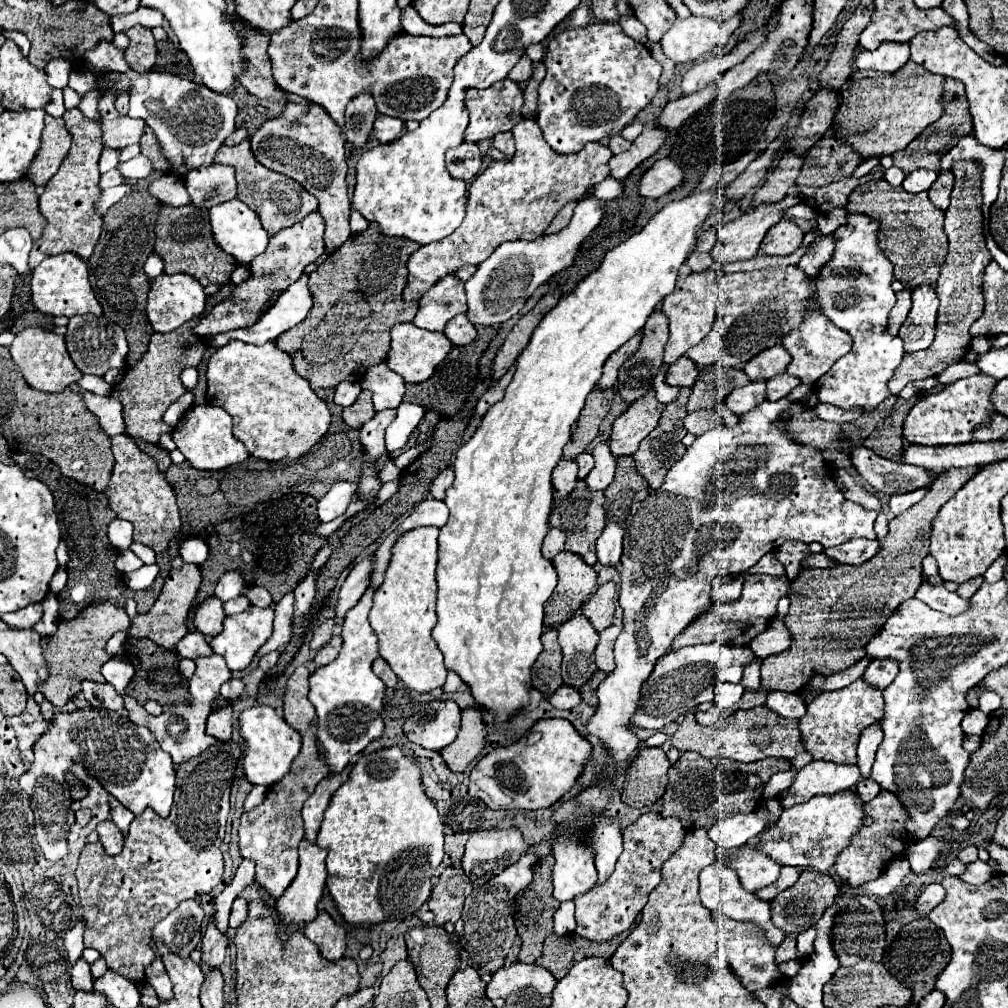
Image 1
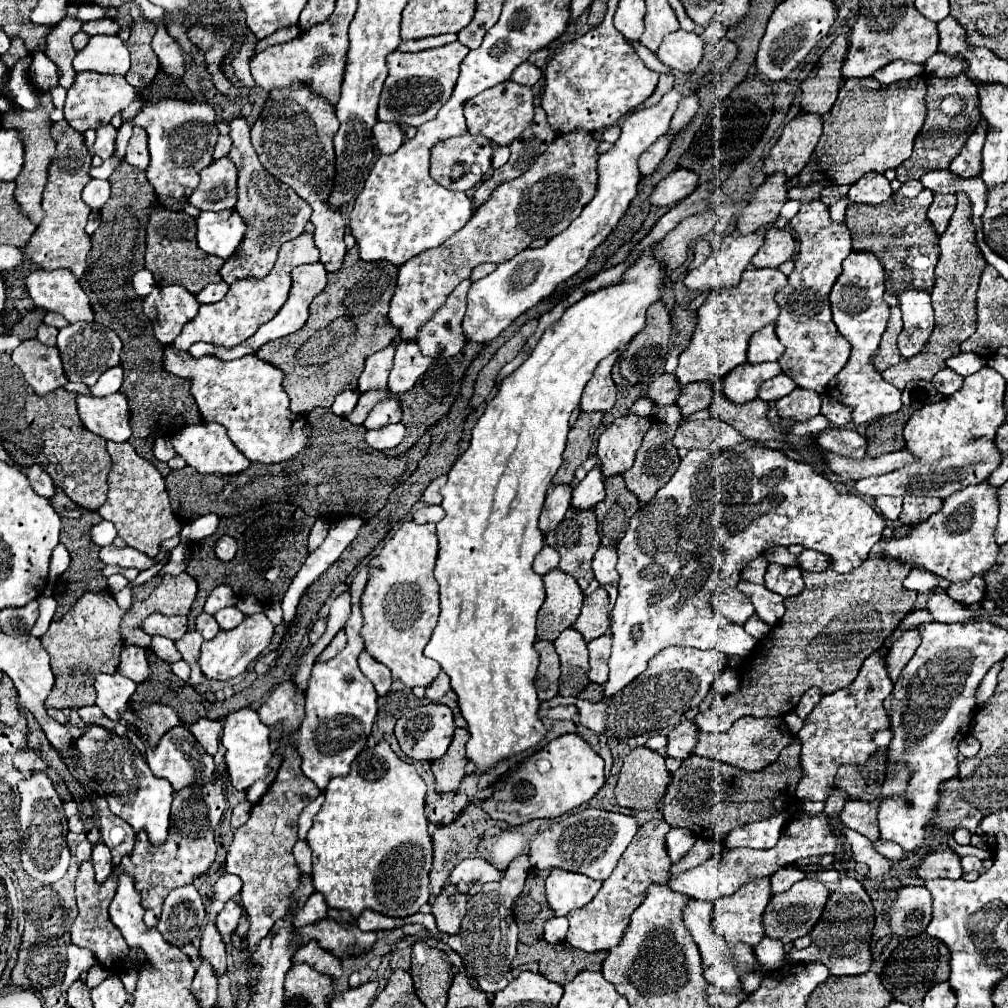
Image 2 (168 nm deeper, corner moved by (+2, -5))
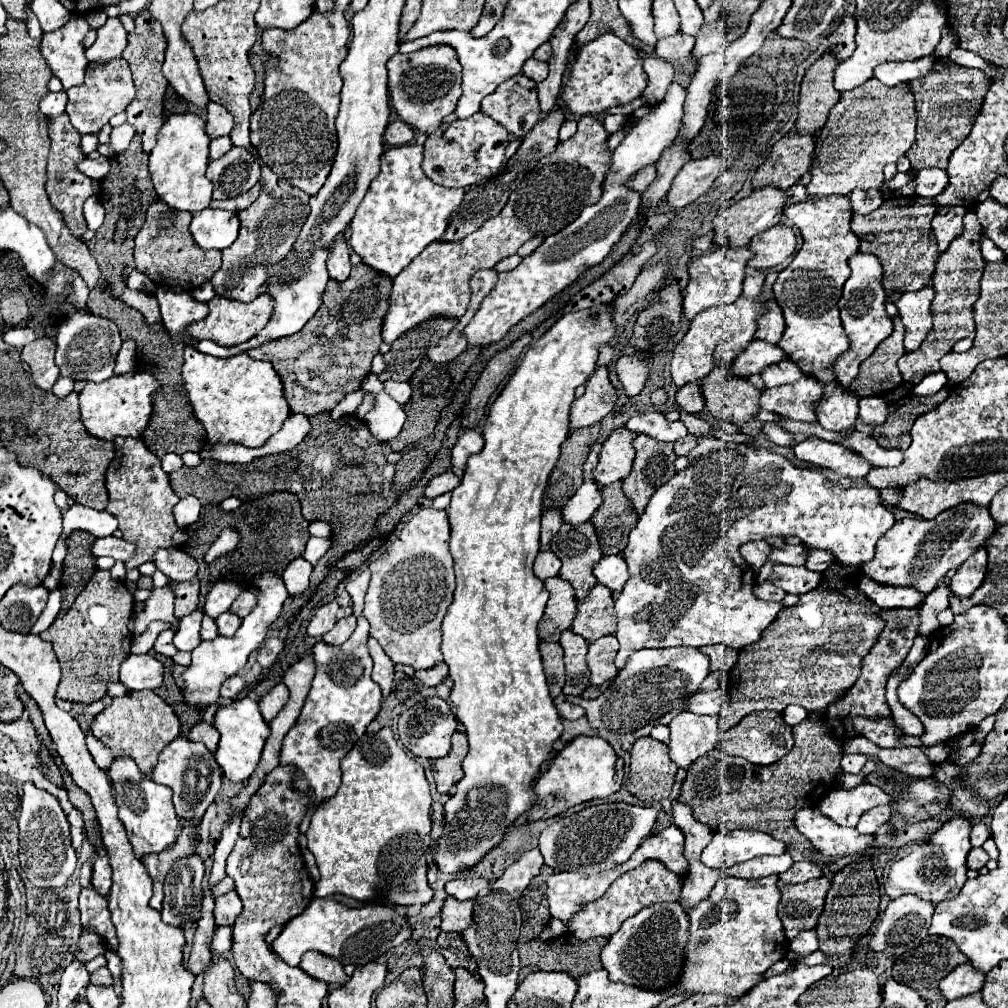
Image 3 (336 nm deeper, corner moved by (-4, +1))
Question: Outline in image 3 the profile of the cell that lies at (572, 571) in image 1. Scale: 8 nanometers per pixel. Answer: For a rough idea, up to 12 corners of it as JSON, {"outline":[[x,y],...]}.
{"outline":[[560,576],[548,578],[546,612],[538,624],[544,642],[570,628],[578,602]]}

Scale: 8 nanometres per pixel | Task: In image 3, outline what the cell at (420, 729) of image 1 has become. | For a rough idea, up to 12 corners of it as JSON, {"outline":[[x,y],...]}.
{"outline":[[426,698],[400,716],[414,756],[448,754],[456,720],[448,702]]}

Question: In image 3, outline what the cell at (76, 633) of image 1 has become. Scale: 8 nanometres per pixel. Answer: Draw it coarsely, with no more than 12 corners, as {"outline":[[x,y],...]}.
{"outline":[[96,570],[40,634],[58,698],[92,704],[130,654],[134,598]]}

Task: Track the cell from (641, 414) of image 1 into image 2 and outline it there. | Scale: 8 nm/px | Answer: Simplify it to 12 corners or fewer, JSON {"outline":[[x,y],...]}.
{"outline":[[626,414],[598,440],[604,476],[632,468],[652,418]]}

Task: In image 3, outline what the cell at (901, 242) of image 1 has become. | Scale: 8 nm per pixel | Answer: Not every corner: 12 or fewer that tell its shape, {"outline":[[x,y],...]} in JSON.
{"outline":[[894,196],[852,216],[860,252],[884,268],[884,290],[932,280],[938,244],[930,200]]}

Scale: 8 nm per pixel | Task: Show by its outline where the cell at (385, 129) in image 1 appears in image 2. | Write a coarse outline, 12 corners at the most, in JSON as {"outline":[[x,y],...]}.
{"outline":[[376,122],[372,132],[382,154],[394,154],[404,142],[400,126]]}

